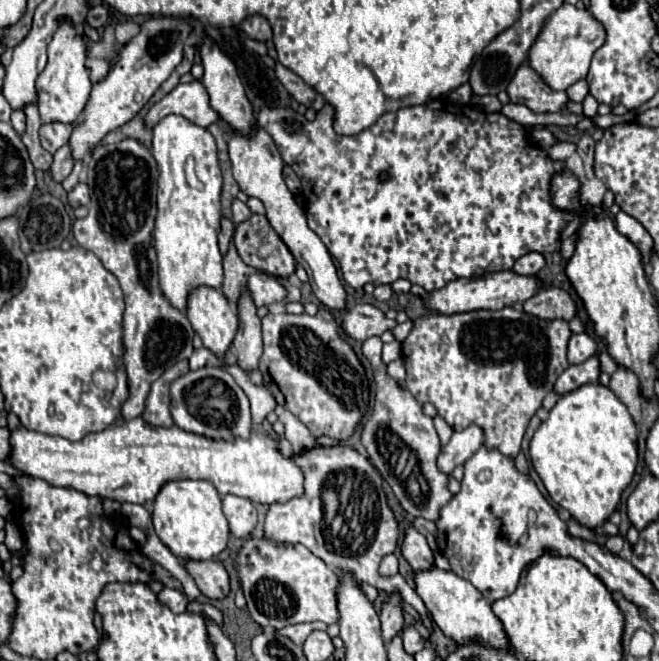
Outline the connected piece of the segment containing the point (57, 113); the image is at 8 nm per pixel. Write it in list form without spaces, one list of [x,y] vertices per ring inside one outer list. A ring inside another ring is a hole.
[[[61,22],[47,48],[47,54],[49,54],[47,66],[37,78],[37,104],[41,122],[73,124],[81,114],[81,110],[85,108],[85,102],[89,100],[91,94],[91,80],[85,70],[85,54],[87,54],[85,40],[79,36],[79,32],[73,28],[71,22]]]

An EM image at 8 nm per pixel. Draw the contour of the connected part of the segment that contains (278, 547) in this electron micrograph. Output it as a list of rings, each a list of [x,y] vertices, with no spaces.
[[[251,536],[243,542],[243,548],[235,558],[235,570],[237,570],[239,588],[247,600],[247,610],[251,618],[263,628],[281,630],[289,624],[299,624],[299,622],[321,620],[325,624],[333,624],[339,620],[337,600],[335,600],[335,588],[337,588],[339,576],[321,558],[311,554],[301,544],[283,544],[283,542],[273,542],[265,536],[263,538]]]

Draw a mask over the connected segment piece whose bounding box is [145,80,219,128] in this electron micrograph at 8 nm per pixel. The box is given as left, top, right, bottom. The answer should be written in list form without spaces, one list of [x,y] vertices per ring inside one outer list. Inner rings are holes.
[[[193,80],[189,84],[179,84],[161,102],[153,104],[145,116],[147,126],[155,126],[161,118],[165,118],[169,114],[185,116],[187,120],[191,120],[193,124],[203,126],[203,128],[207,128],[209,124],[219,120],[219,114],[215,114],[215,110],[211,108],[209,94],[203,86],[203,82],[199,82],[199,80]]]

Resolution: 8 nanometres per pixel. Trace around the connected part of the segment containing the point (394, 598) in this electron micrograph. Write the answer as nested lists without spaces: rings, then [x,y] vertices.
[[[391,594],[389,602],[383,604],[383,610],[379,614],[381,618],[381,630],[383,630],[383,640],[385,644],[391,642],[391,638],[403,630],[403,614],[401,614],[401,596],[399,594]]]

